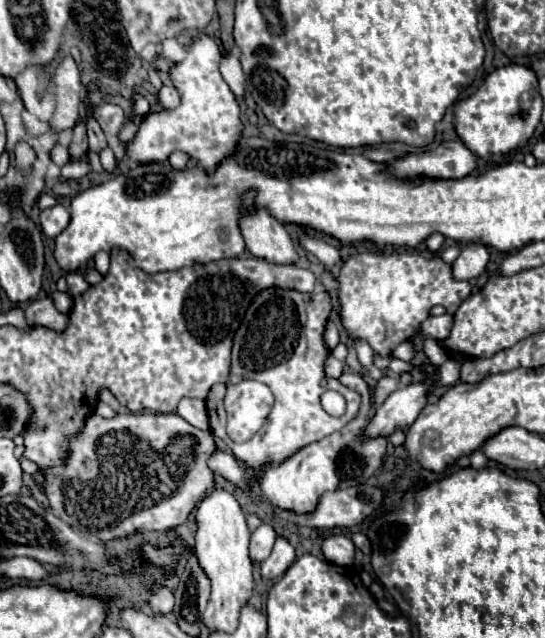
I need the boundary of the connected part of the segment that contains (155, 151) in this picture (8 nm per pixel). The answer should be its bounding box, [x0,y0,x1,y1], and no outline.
[123,35,243,171]

